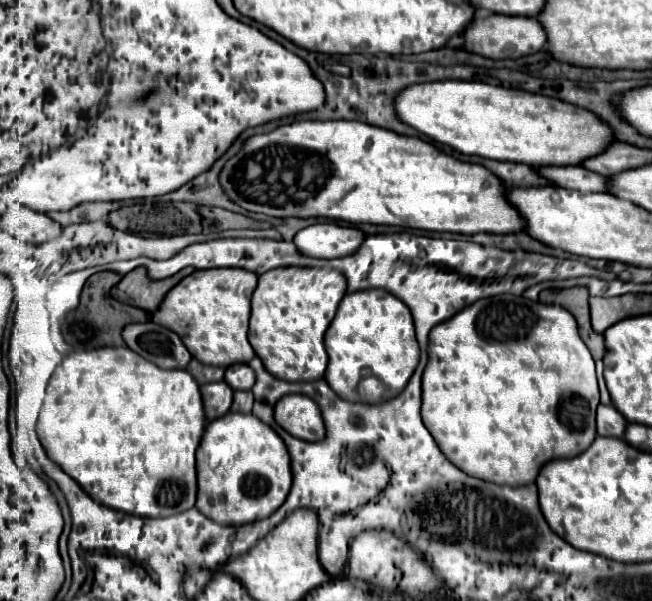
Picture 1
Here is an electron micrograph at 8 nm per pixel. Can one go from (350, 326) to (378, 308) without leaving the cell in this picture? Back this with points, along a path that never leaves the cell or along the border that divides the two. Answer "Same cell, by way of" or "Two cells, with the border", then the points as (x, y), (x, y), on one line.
Same cell, by way of (373, 329)

